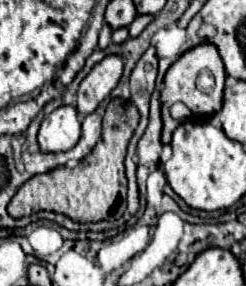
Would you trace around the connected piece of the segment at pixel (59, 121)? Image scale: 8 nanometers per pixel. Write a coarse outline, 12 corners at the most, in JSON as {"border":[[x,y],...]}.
{"border":[[73,106],[53,110],[39,126],[41,152],[71,150],[81,138]]}

